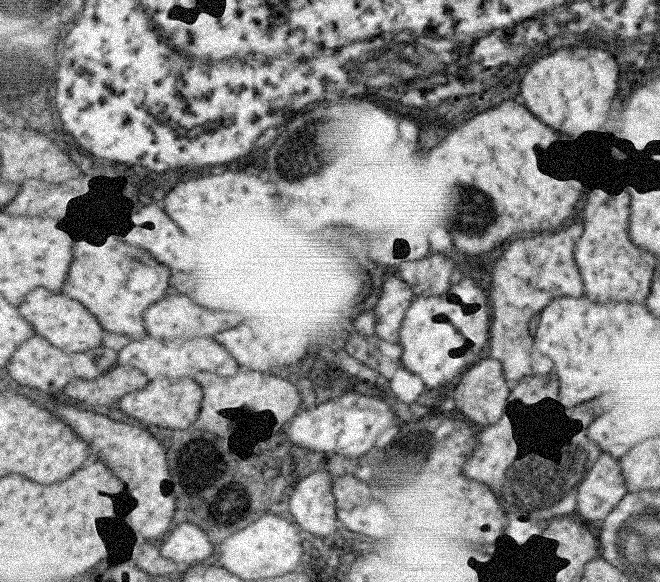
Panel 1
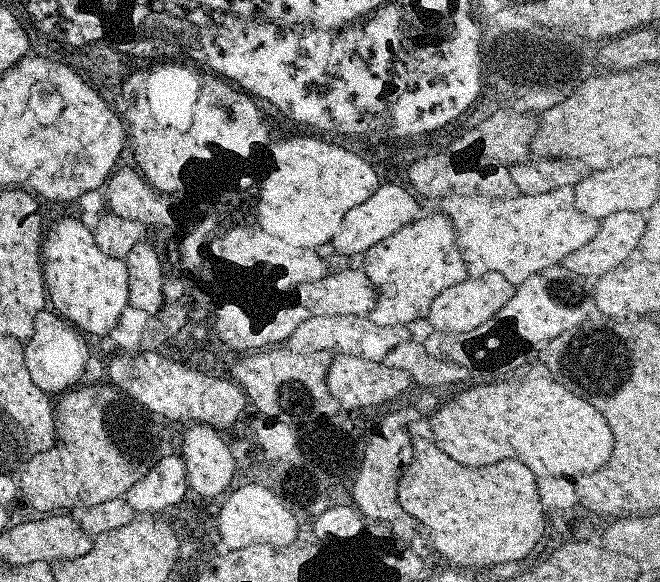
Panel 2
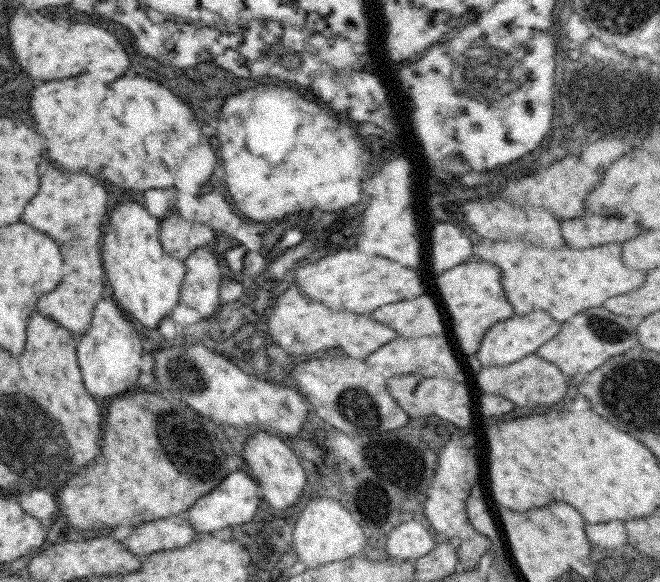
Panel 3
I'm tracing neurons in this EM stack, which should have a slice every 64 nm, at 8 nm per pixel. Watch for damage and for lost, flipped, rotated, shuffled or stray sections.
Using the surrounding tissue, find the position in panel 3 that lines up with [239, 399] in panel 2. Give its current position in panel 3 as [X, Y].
[303, 404]

